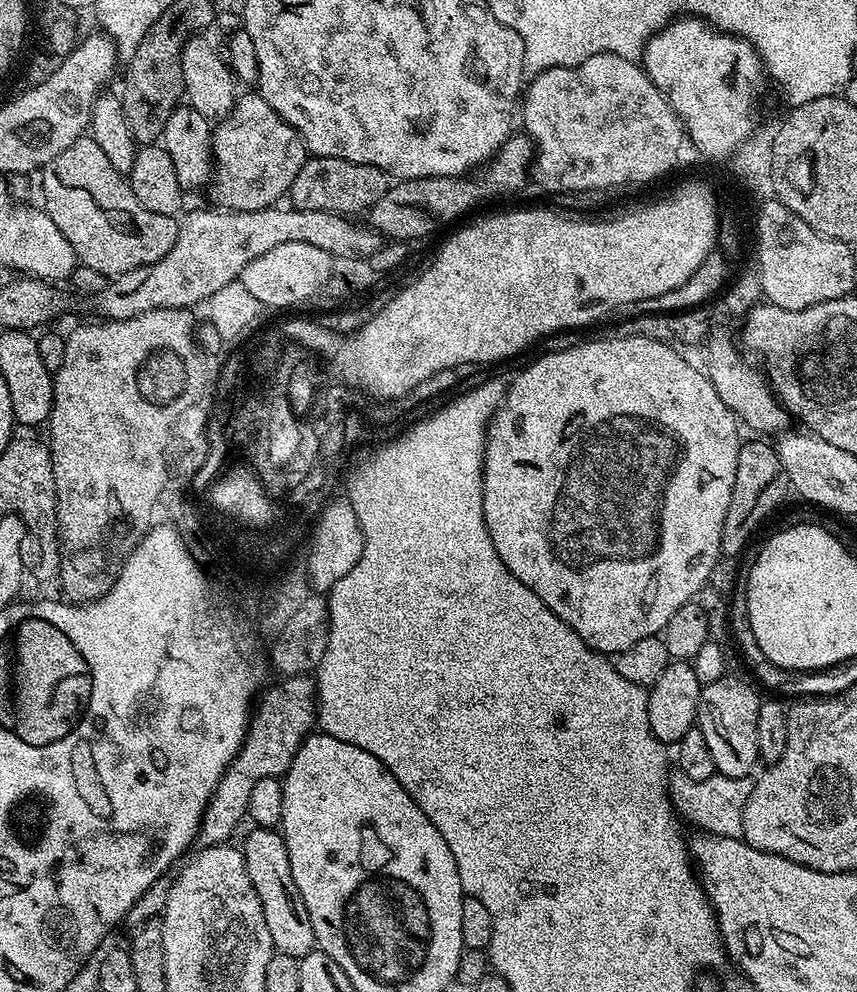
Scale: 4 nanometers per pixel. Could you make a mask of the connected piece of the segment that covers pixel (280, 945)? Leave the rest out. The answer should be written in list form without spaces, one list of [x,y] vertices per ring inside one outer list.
[[[253,827],[251,831],[242,843],[242,851],[246,872],[250,874],[250,882],[254,882],[258,902],[262,902],[262,914],[266,914],[266,927],[270,930],[273,949],[290,954],[290,958],[303,960],[317,951],[314,925],[310,923],[310,913],[306,910],[306,902],[302,902],[302,894],[298,894],[294,874],[290,874],[286,842],[276,828]]]

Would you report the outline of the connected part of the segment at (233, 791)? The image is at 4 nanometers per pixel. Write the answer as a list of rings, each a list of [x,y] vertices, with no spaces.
[[[305,674],[286,676],[279,682],[281,684],[274,685],[268,693],[265,691],[259,697],[249,719],[248,732],[244,735],[242,746],[214,790],[212,800],[204,812],[204,821],[200,824],[198,840],[201,845],[223,844],[233,839],[231,836],[235,834],[240,819],[243,821],[248,815],[250,790],[254,790],[261,778],[283,777],[304,741],[317,727],[318,701],[315,679]]]

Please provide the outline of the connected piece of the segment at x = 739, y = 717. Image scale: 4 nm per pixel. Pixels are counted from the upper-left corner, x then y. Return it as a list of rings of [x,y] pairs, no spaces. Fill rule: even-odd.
[[[733,674],[718,678],[718,682],[703,685],[700,690],[700,701],[696,711],[696,724],[706,734],[706,743],[714,758],[717,773],[738,778],[747,776],[758,764],[758,710],[761,693],[758,694],[744,680]]]

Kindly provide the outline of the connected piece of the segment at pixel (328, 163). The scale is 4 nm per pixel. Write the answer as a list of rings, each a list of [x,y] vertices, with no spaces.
[[[312,156],[298,170],[290,189],[290,204],[293,208],[302,210],[322,210],[337,214],[363,213],[374,206],[382,194],[390,187],[390,177],[387,172],[369,164],[346,162],[342,158],[329,156]]]

